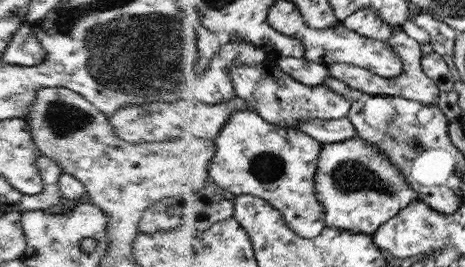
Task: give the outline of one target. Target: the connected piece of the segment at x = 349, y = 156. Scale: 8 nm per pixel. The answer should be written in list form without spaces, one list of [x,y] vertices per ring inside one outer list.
[[[361,138],[324,144],[316,177],[318,197],[328,226],[350,233],[374,236],[388,221],[419,202],[420,193],[403,177],[403,171],[379,148]]]

